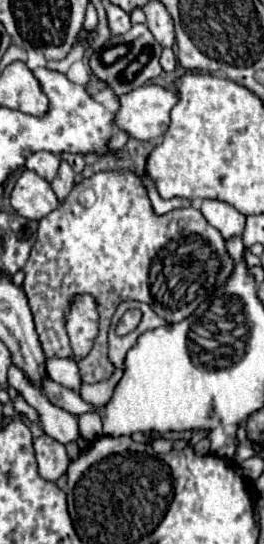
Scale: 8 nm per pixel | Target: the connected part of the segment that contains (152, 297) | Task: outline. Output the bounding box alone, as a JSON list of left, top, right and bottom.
[23,171,235,383]

